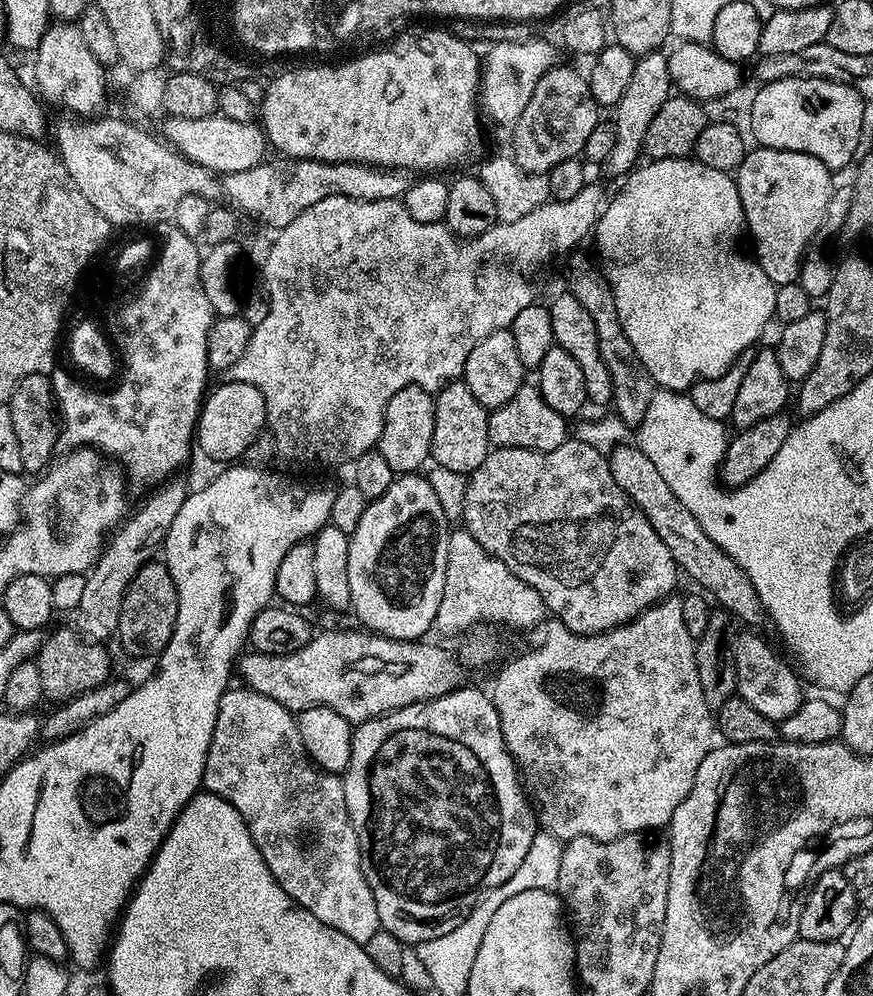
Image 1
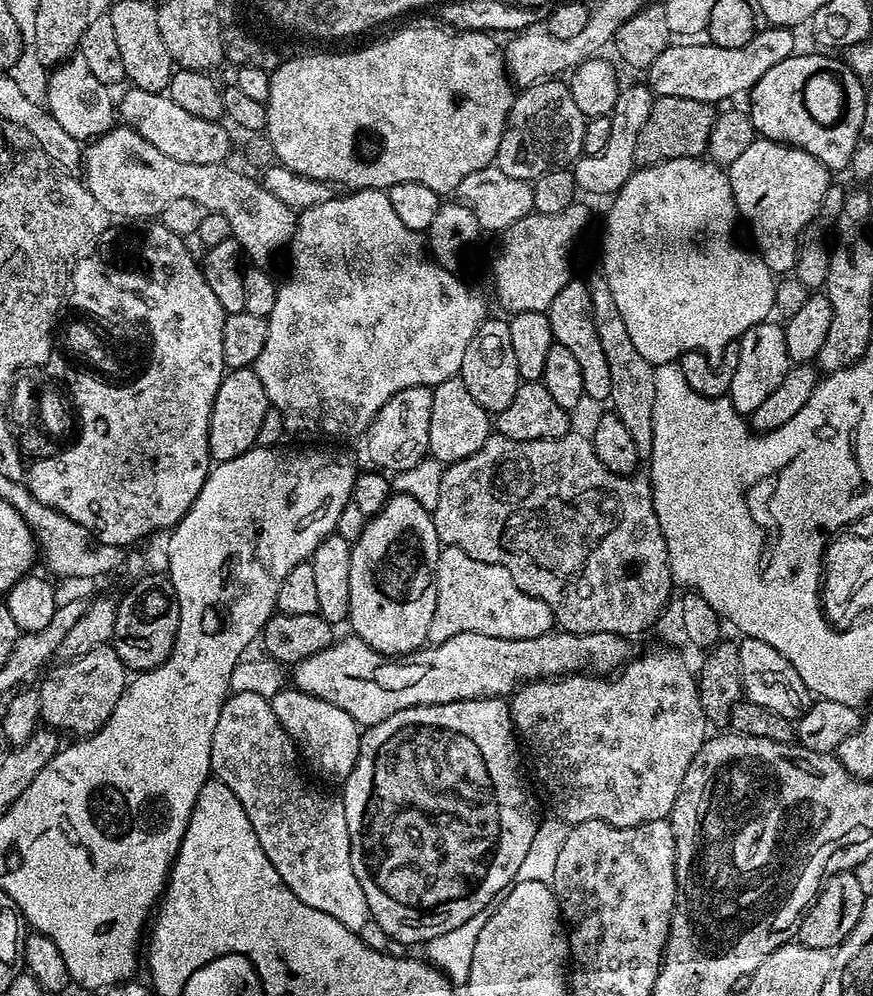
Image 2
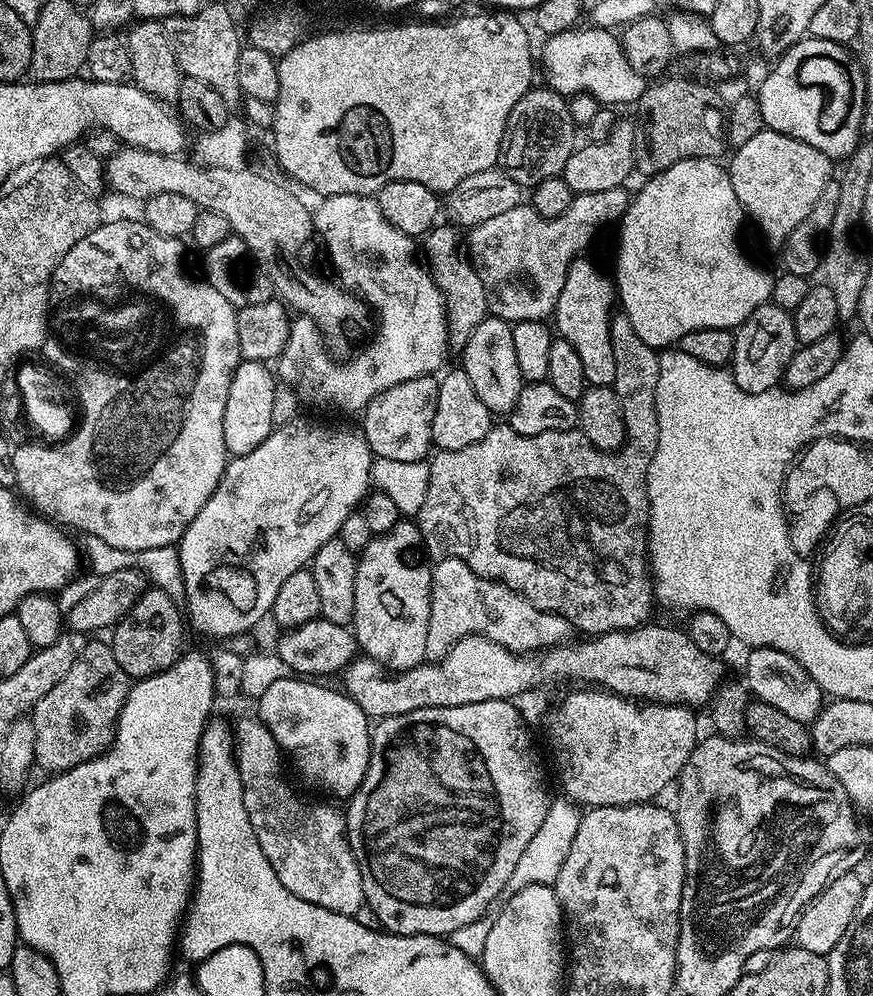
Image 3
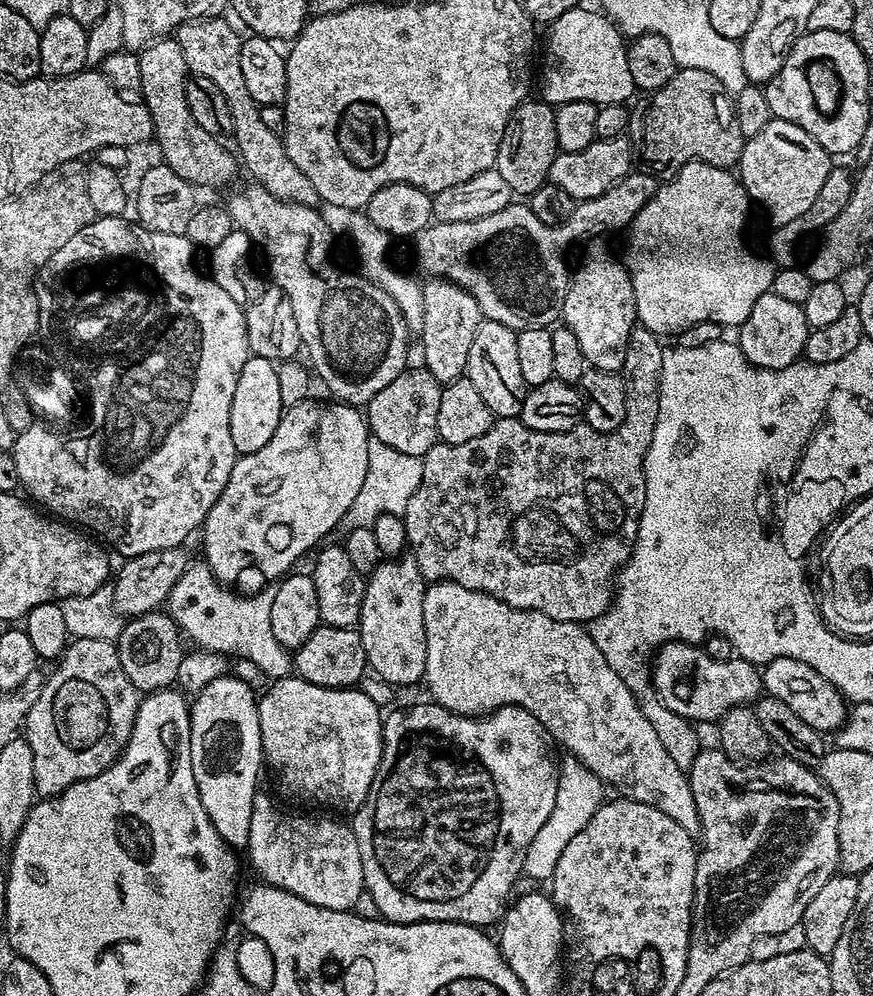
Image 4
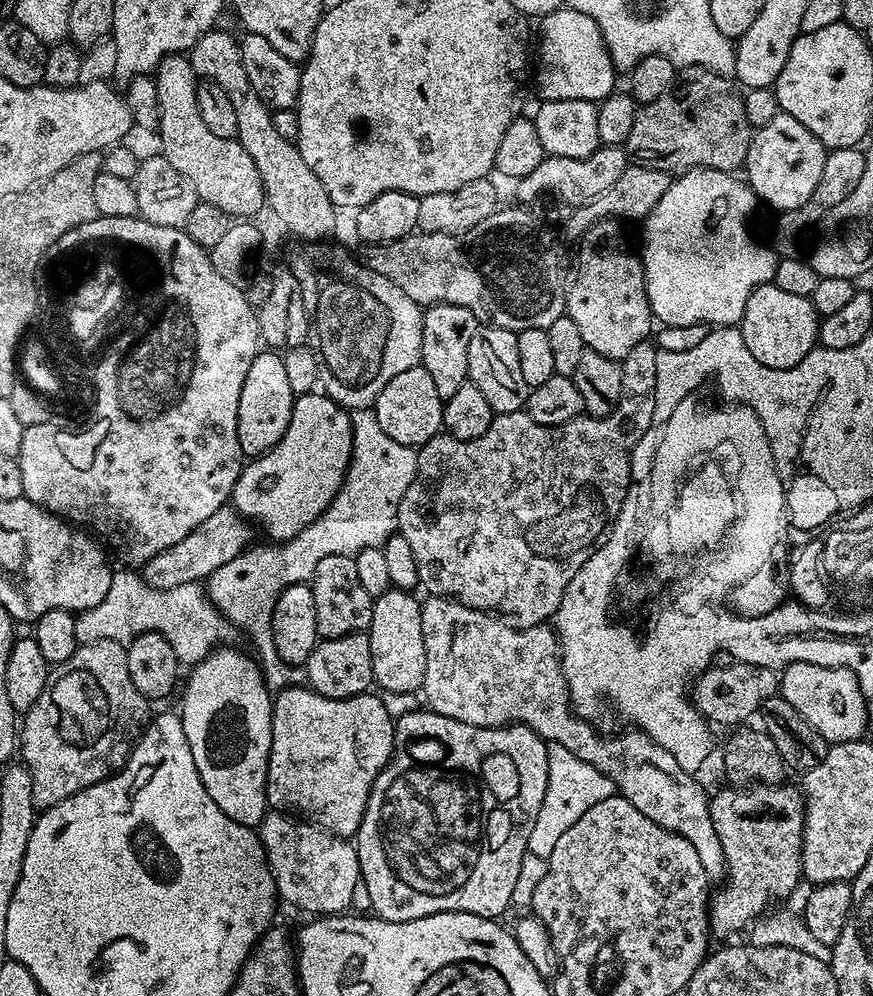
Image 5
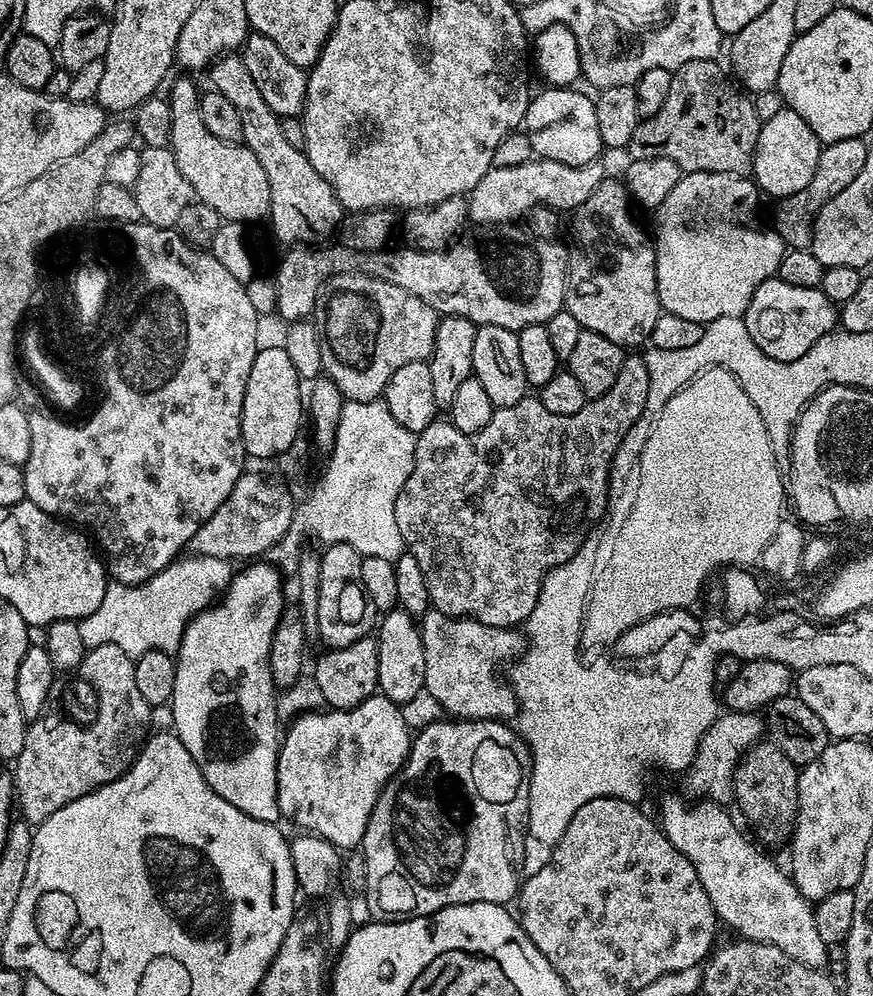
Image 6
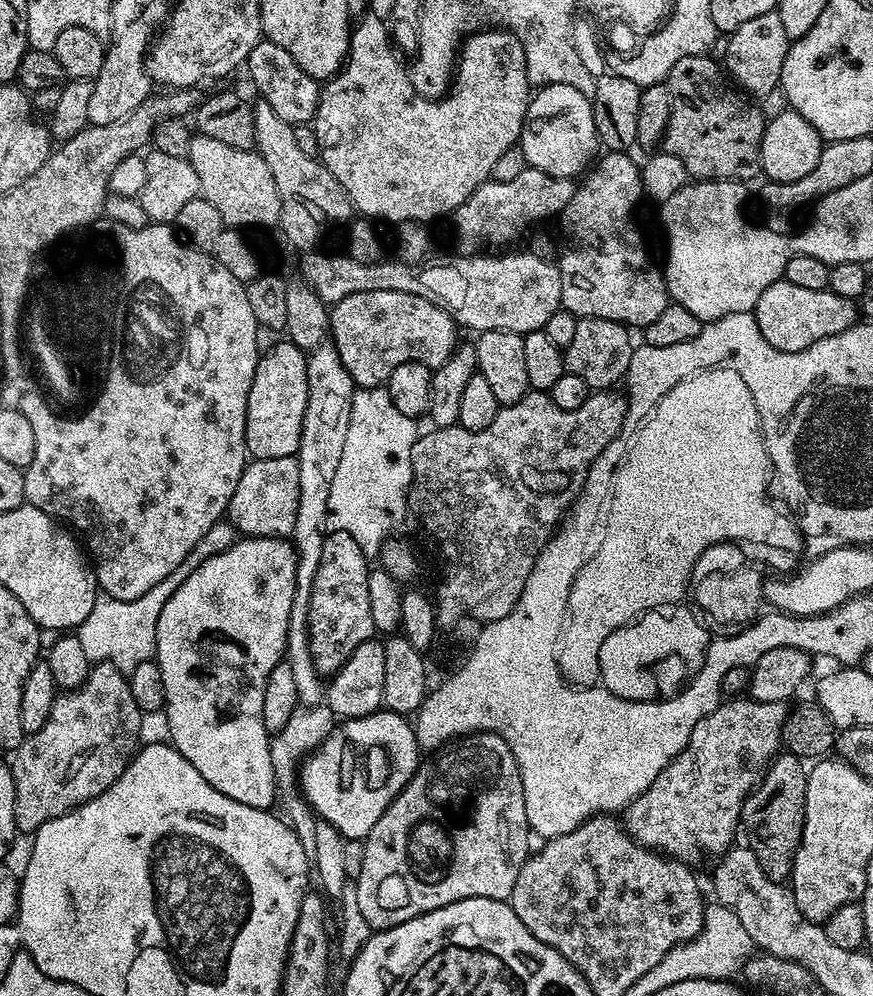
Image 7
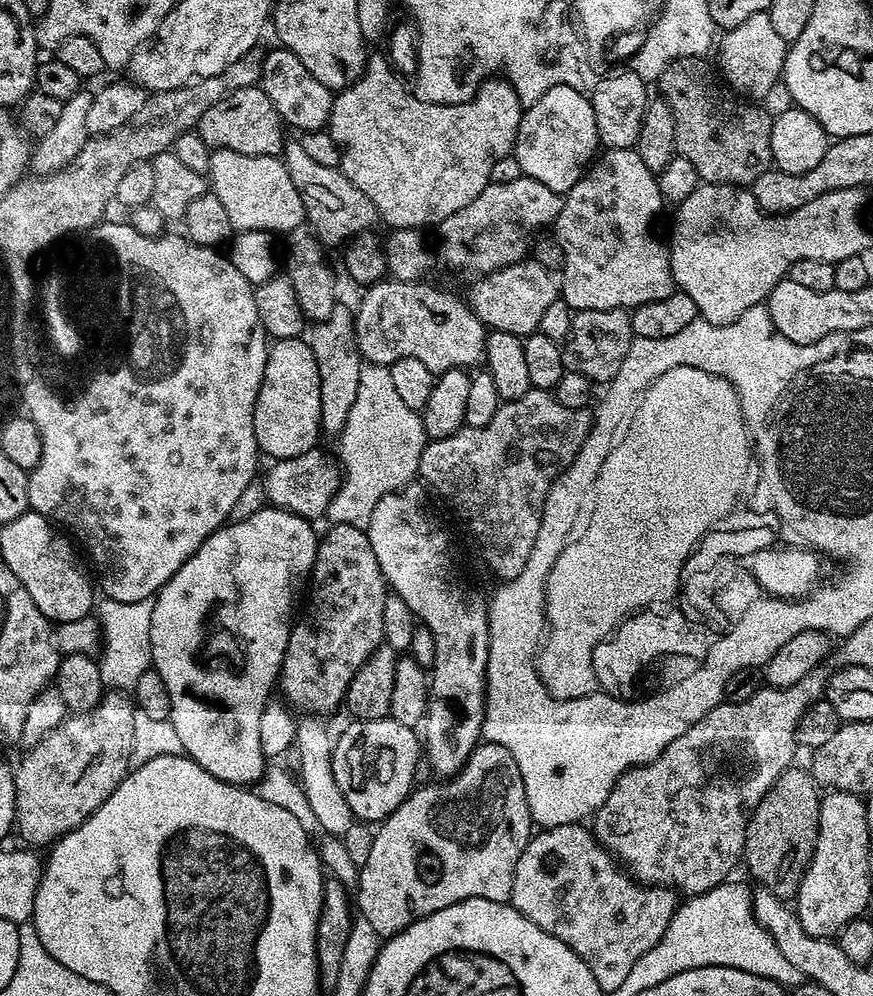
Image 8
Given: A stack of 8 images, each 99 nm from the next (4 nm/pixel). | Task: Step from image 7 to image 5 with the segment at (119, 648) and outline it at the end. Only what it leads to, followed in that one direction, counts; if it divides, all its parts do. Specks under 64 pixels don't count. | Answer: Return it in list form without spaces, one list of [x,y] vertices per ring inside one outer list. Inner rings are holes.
[[[113,571],[106,598],[98,606],[76,616],[75,638],[79,645],[95,640],[127,642],[143,632],[157,632],[170,642],[170,646],[174,646],[180,665],[195,666],[216,651],[221,642],[227,641],[224,639],[230,633],[229,625],[209,600],[203,583],[151,588],[143,578],[132,572],[135,571]]]

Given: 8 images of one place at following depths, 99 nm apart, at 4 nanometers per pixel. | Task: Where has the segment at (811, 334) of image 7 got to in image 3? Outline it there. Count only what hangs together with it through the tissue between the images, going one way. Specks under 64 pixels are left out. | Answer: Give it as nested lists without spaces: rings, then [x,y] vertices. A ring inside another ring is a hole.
[[[771,302],[763,304],[735,329],[734,335],[736,341],[730,365],[734,382],[738,382],[738,386],[746,394],[762,394],[777,387],[784,379],[785,366],[798,347],[792,313]]]

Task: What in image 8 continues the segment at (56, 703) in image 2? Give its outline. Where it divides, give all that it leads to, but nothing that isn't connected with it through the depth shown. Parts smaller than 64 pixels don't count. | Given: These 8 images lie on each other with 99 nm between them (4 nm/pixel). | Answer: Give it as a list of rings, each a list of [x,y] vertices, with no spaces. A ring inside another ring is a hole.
[[[108,690],[104,697],[88,712],[78,712],[69,715],[59,726],[42,742],[33,748],[27,749],[16,764],[13,771],[13,784],[16,791],[16,816],[15,831],[20,831],[20,836],[25,840],[25,845],[45,844],[51,846],[61,840],[67,832],[73,832],[114,790],[123,782],[130,771],[130,752],[134,746],[134,732],[136,728],[137,709],[133,701],[123,691]]]

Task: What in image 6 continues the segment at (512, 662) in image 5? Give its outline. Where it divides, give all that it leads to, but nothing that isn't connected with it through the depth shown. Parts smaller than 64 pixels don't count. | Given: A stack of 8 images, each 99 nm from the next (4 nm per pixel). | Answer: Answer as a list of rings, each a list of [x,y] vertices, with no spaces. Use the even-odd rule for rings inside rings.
[[[429,611],[427,628],[421,631],[426,650],[426,682],[424,691],[436,699],[445,713],[466,720],[499,720],[515,717],[518,709],[511,687],[492,671],[503,660],[519,657],[526,647],[519,631],[486,626],[477,620],[466,620]],[[664,796],[660,800],[660,829],[670,838],[672,845],[694,866],[698,874],[698,882],[702,882],[702,890],[706,890],[706,898],[710,898],[710,906],[716,912],[716,919],[721,925],[729,924],[743,939],[760,941],[763,944],[777,946],[784,954],[795,961],[811,968],[823,969],[829,963],[829,945],[822,942],[812,917],[813,905],[800,895],[798,886],[787,871],[784,872],[776,864],[771,864],[751,839],[747,840],[736,829],[736,824],[724,813],[725,805],[707,798],[697,799],[696,804],[684,804],[680,796]]]

